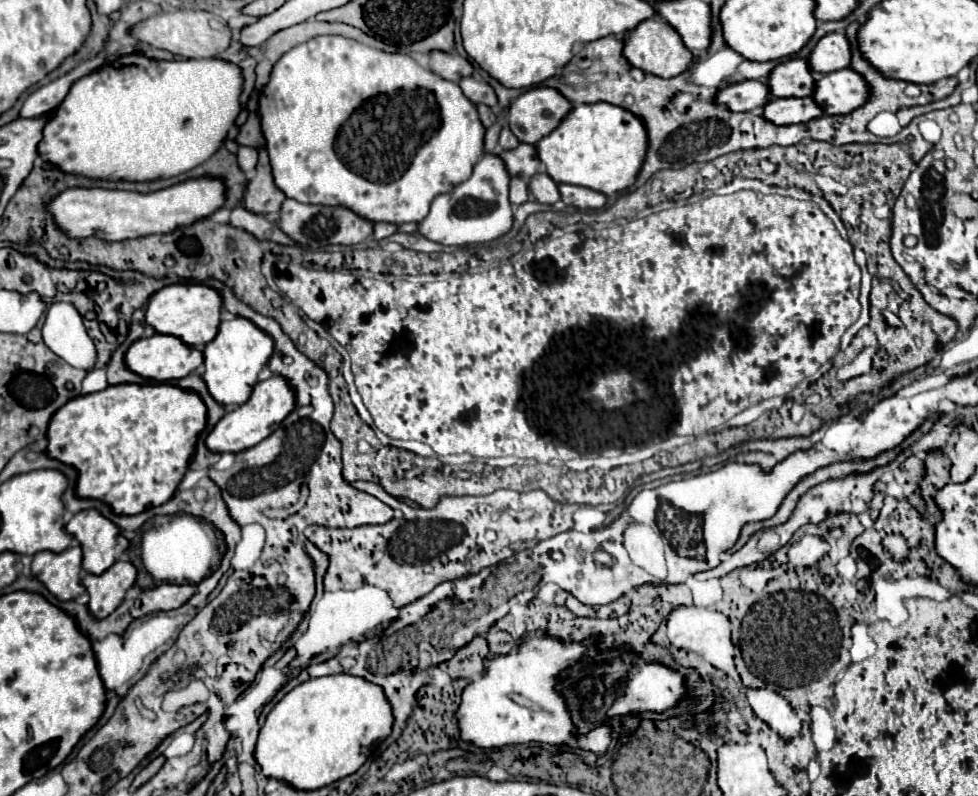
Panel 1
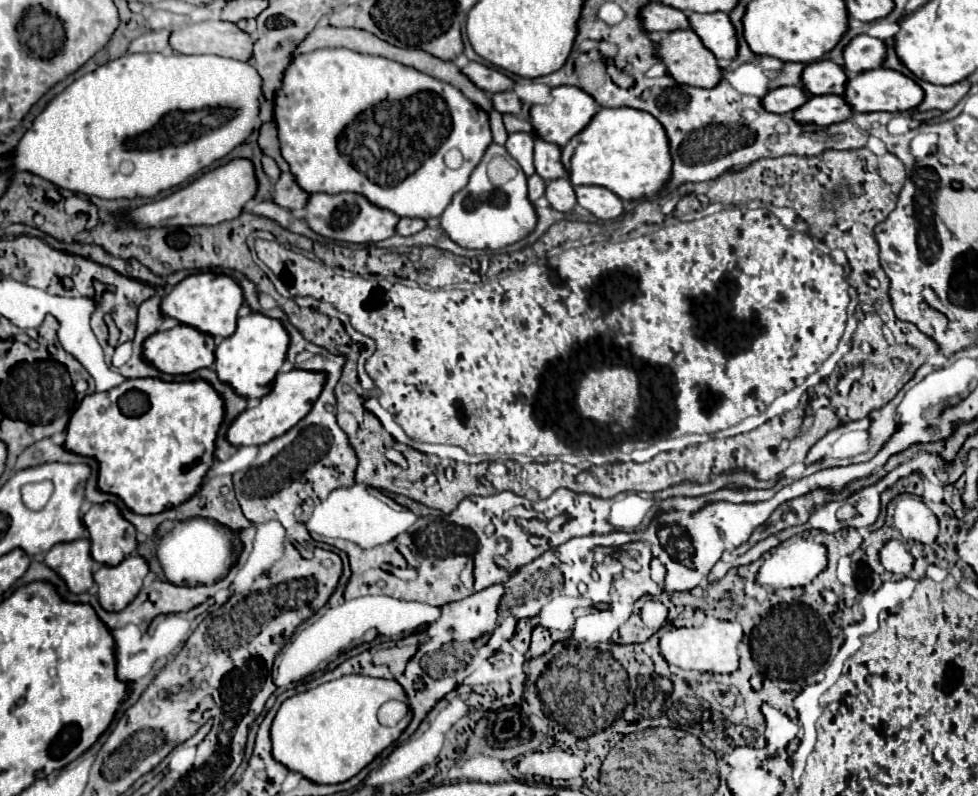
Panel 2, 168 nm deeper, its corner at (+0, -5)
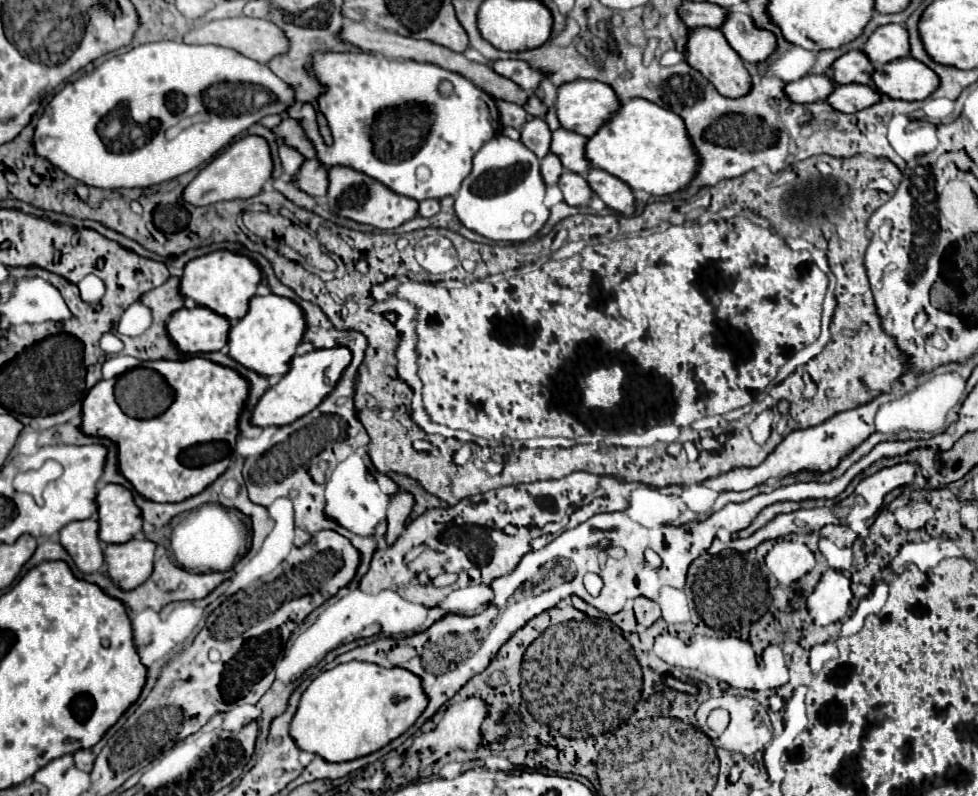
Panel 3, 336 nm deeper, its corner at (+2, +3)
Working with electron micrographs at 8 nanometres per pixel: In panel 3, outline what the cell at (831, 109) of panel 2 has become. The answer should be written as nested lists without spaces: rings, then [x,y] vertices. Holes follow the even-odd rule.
[[[837,84],[833,88],[833,92],[825,98],[825,102],[835,108],[837,112],[859,112],[871,104],[875,104],[881,98],[881,94],[873,88],[873,86],[865,86],[865,84]]]

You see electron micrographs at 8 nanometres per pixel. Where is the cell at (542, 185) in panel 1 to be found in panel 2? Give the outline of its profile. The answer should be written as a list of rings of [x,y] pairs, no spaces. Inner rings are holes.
[[[559,178],[547,184],[545,198],[551,202],[551,206],[559,212],[573,212],[577,204],[577,196],[573,190],[573,184],[567,178]]]

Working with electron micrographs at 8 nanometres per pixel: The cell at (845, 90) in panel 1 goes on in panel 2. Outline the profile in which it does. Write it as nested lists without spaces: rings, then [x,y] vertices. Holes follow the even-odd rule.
[[[877,68],[871,72],[861,72],[855,78],[849,78],[845,88],[845,100],[851,104],[855,112],[905,112],[923,102],[923,88],[909,76],[891,70],[891,68]]]

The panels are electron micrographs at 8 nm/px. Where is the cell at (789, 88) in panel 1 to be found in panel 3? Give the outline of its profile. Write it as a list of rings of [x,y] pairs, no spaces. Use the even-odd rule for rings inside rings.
[[[851,50],[839,56],[833,66],[833,82],[835,84],[869,84],[869,76],[875,70],[873,64],[861,50]]]

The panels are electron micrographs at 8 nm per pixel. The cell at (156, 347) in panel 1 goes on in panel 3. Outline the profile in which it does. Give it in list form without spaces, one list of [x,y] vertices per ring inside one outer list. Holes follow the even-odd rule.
[[[195,306],[191,310],[181,308],[177,310],[171,320],[167,322],[167,334],[177,346],[179,352],[195,356],[195,354],[207,354],[207,352],[219,352],[227,344],[227,330],[229,330],[229,320],[223,316],[217,316],[213,310]]]

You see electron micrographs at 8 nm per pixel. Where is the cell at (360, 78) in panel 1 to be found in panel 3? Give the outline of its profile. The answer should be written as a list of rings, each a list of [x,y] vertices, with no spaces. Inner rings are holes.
[[[327,50],[327,52],[313,52],[307,64],[307,72],[315,80],[319,80],[319,84],[325,88],[325,92],[317,96],[317,106],[325,114],[335,140],[333,146],[327,146],[323,142],[315,122],[315,108],[309,102],[303,104],[299,124],[317,152],[317,160],[321,160],[325,168],[345,166],[353,168],[355,172],[363,172],[369,178],[387,186],[389,190],[413,198],[417,202],[429,198],[439,200],[443,196],[455,196],[459,192],[461,182],[471,172],[471,160],[477,154],[477,150],[501,130],[495,100],[491,98],[489,104],[489,96],[483,90],[479,90],[475,84],[471,84],[467,78],[443,70],[435,64],[419,64],[413,60],[389,60],[385,56],[367,54],[367,52]],[[441,80],[453,84],[453,94],[441,96],[439,92]]]

